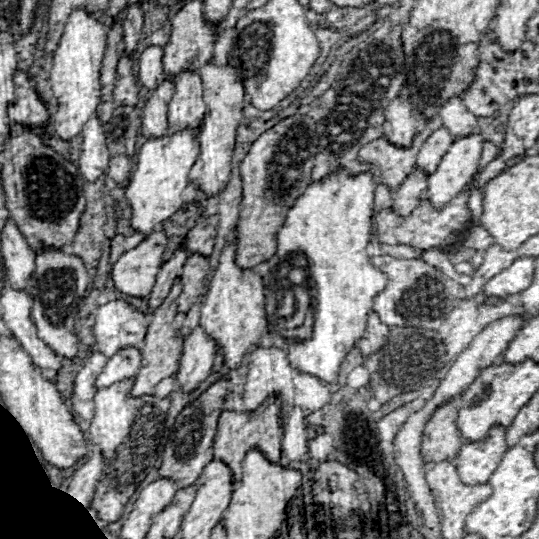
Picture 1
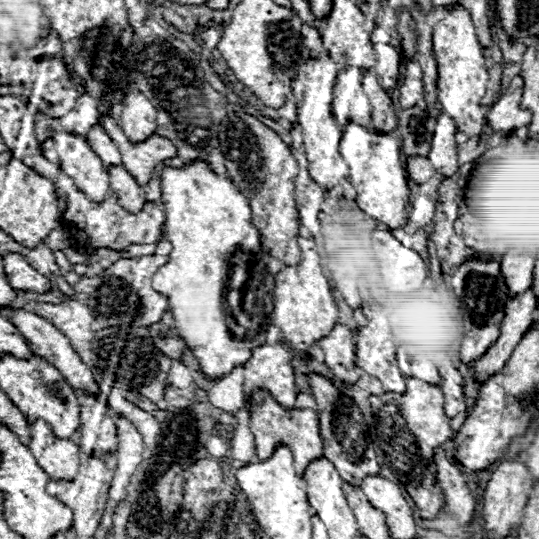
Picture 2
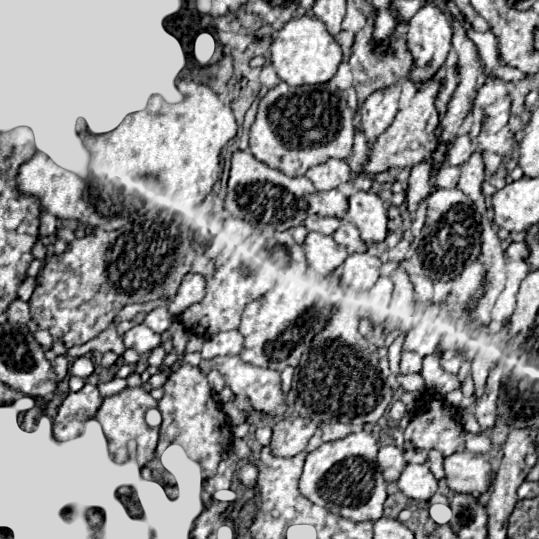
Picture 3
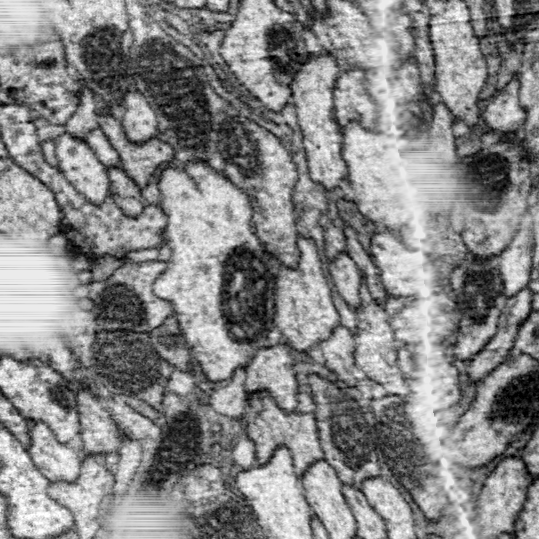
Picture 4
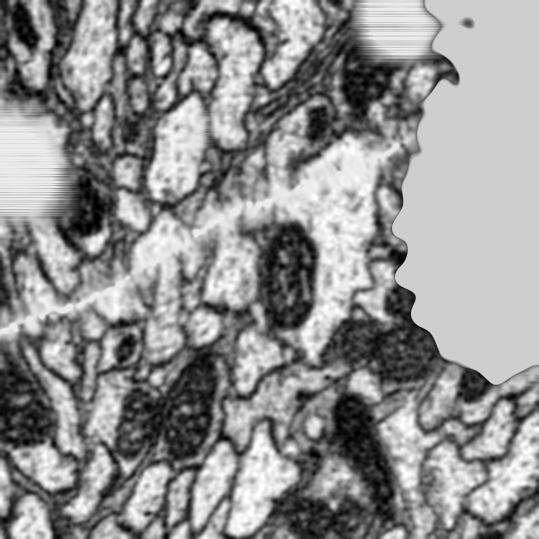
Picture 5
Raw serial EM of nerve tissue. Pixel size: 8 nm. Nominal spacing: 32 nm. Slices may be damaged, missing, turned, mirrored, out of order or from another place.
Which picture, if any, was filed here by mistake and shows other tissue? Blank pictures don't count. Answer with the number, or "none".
3

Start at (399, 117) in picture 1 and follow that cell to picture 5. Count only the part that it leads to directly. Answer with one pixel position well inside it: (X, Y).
(418, 86)

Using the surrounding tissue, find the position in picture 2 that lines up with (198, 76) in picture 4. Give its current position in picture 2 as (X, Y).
(197, 70)

